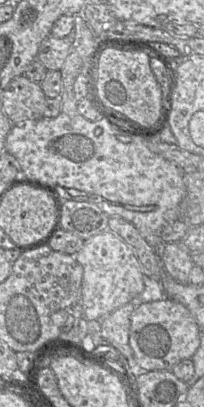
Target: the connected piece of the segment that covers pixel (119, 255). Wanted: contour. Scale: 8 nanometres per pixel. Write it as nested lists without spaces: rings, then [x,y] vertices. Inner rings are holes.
[[[110,230],[84,240],[74,257],[83,268],[81,298],[83,317],[87,320],[103,319],[144,290],[144,274],[133,249]]]

